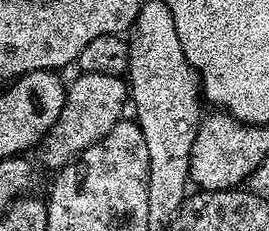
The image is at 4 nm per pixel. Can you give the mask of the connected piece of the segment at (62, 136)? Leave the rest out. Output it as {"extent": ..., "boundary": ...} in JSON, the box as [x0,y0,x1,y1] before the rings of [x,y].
{"extent":[35,73,127,170],"boundary":[[[78,73],[78,78],[68,83],[65,103],[55,124],[42,136],[35,147],[35,154],[41,157],[40,165],[51,170],[65,166],[69,161],[84,154],[91,144],[95,144],[116,122],[122,121],[123,106],[127,99],[127,82],[115,74]]]}

